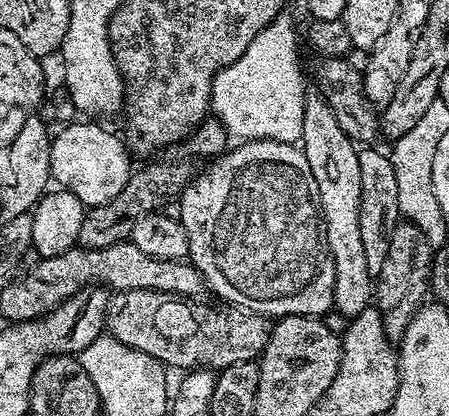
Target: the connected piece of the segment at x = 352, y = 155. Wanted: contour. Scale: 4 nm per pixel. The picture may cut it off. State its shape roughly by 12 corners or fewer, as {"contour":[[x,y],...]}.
{"contour":[[305,99],[301,148],[333,255],[333,309],[373,301],[361,163],[333,107]]}

